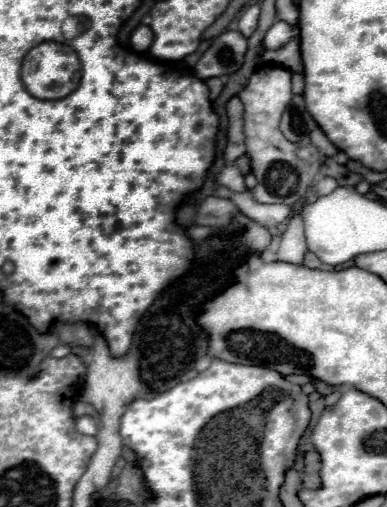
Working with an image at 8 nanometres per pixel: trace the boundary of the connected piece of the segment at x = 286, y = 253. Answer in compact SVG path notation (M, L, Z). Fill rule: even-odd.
M292 216L286 232L282 234L280 248L274 256L274 260L290 262L290 264L302 264L306 254L306 238L304 238L304 222L300 216Z

